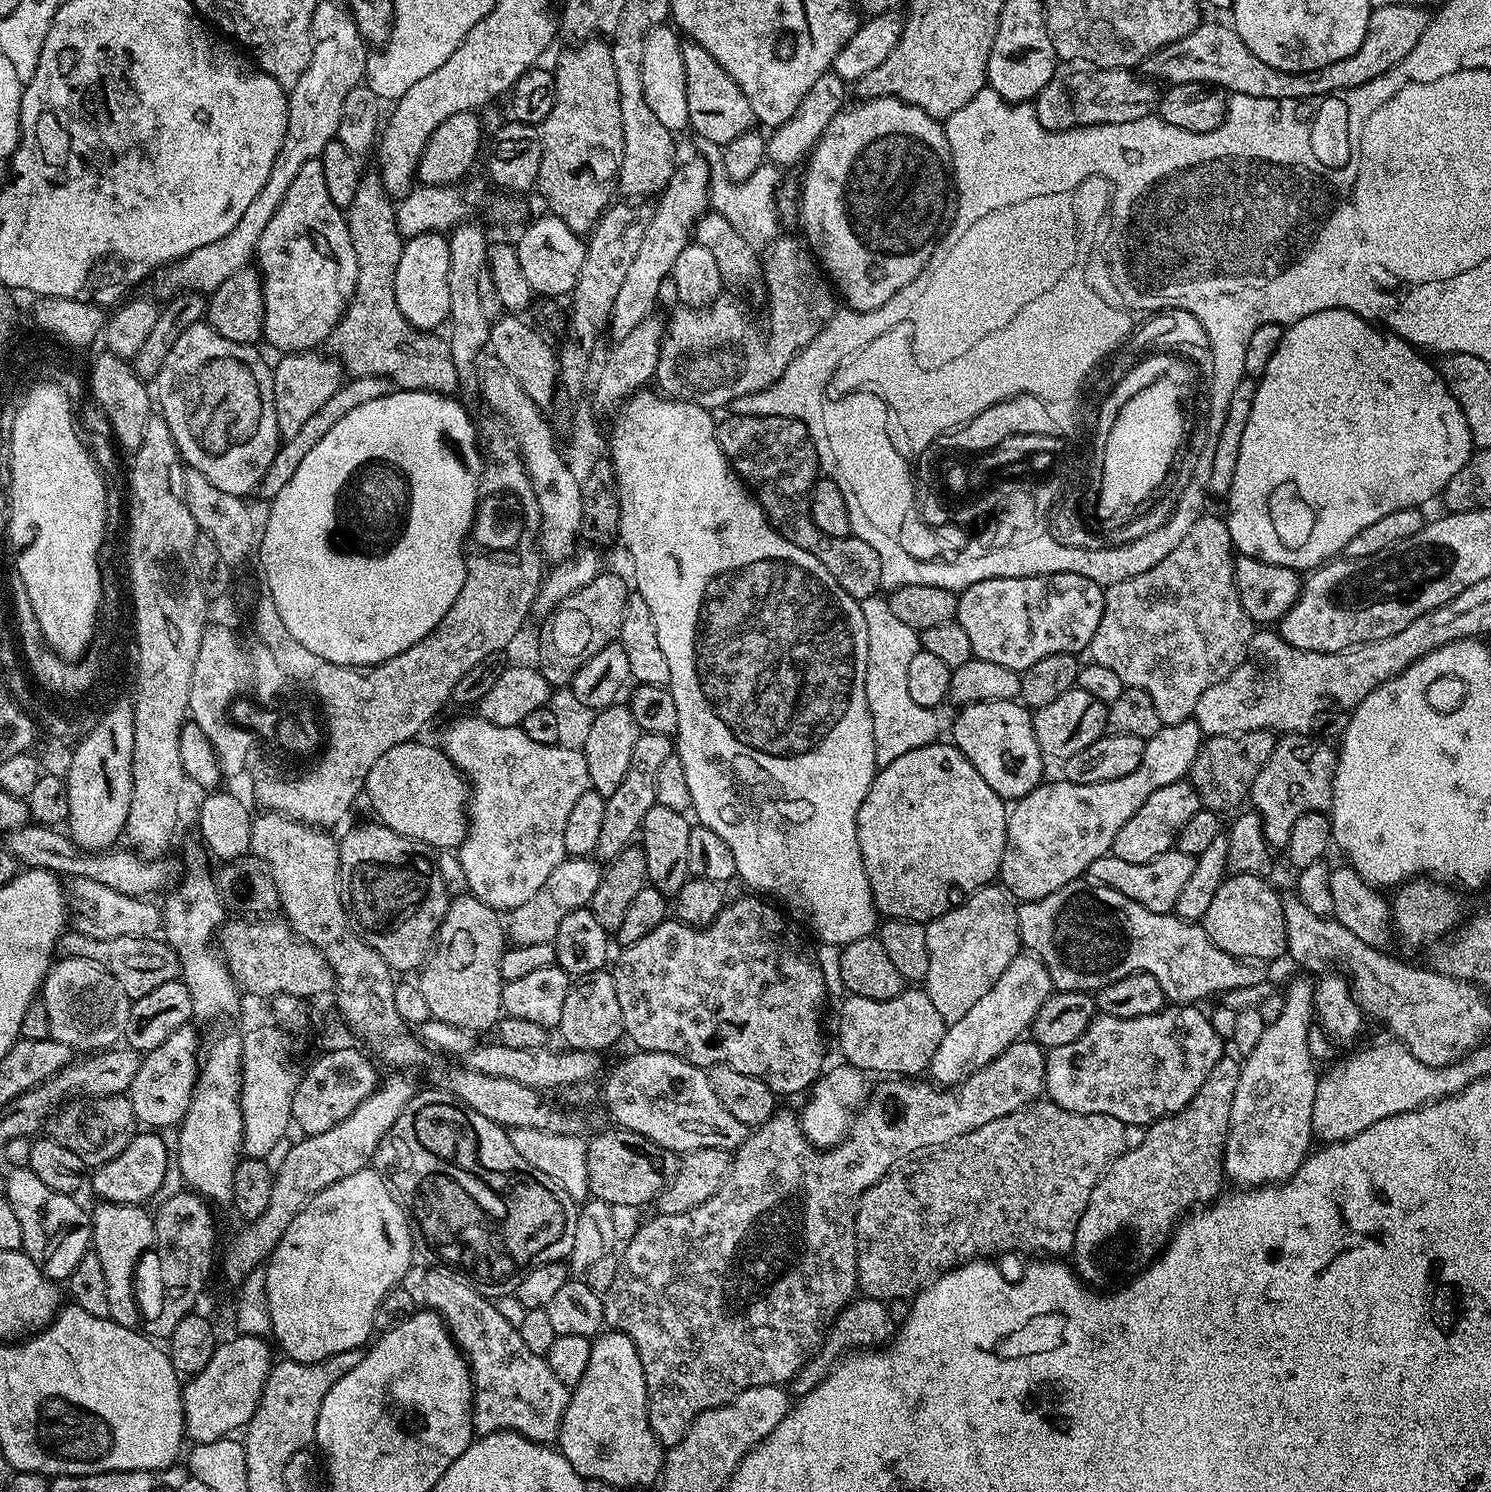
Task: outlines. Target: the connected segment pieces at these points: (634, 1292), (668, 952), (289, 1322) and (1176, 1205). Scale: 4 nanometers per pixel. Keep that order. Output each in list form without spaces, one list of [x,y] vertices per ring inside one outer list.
[[[1021,1038],[1013,1042],[1008,1049],[1002,1054],[998,1054],[998,1058],[994,1058],[991,1062],[985,1067],[980,1068],[977,1072],[974,1073],[973,1076],[968,1076],[961,1084],[953,1084],[951,1086],[945,1087],[943,1090],[937,1090],[931,1083],[928,1084],[916,1084],[920,1082],[901,1082],[896,1078],[888,1078],[883,1081],[883,1084],[886,1085],[886,1090],[888,1088],[892,1088],[894,1092],[898,1092],[900,1094],[900,1098],[902,1098],[902,1104],[894,1104],[894,1106],[888,1106],[888,1112],[884,1114],[884,1104],[880,1104],[880,1102],[873,1102],[871,1099],[867,1101],[855,1113],[854,1119],[851,1123],[850,1131],[847,1134],[847,1137],[840,1141],[840,1143],[831,1147],[827,1150],[821,1150],[817,1148],[815,1145],[811,1143],[804,1136],[803,1130],[800,1128],[800,1122],[797,1116],[797,1113],[792,1112],[783,1112],[783,1110],[777,1111],[773,1114],[772,1117],[765,1124],[759,1124],[758,1127],[751,1129],[748,1133],[748,1137],[745,1138],[740,1147],[735,1149],[734,1155],[732,1157],[732,1170],[728,1173],[728,1179],[724,1181],[724,1184],[721,1188],[714,1193],[710,1198],[706,1198],[706,1202],[702,1202],[702,1206],[698,1206],[694,1210],[690,1210],[686,1214],[670,1214],[669,1216],[661,1216],[659,1214],[653,1215],[653,1220],[648,1220],[644,1225],[641,1226],[640,1229],[637,1230],[636,1233],[632,1236],[632,1241],[629,1242],[628,1245],[624,1248],[624,1257],[621,1255],[619,1257],[618,1263],[616,1265],[616,1273],[614,1274],[614,1286],[610,1286],[610,1290],[606,1293],[603,1293],[604,1298],[604,1322],[605,1325],[609,1329],[621,1332],[622,1334],[626,1334],[629,1336],[634,1342],[634,1346],[638,1350],[638,1358],[642,1362],[642,1370],[644,1371],[644,1377],[646,1378],[646,1390],[648,1391],[648,1421],[650,1422],[650,1426],[652,1427],[652,1433],[660,1439],[661,1445],[665,1449],[673,1448],[678,1441],[688,1433],[688,1427],[692,1425],[692,1421],[696,1419],[698,1414],[702,1414],[706,1410],[710,1410],[711,1408],[717,1408],[718,1406],[722,1406],[723,1404],[728,1404],[731,1400],[735,1400],[738,1394],[742,1394],[742,1390],[744,1388],[753,1388],[754,1386],[766,1386],[767,1384],[779,1384],[781,1386],[787,1385],[789,1382],[795,1378],[798,1374],[798,1370],[802,1367],[803,1364],[807,1364],[809,1360],[812,1359],[817,1348],[820,1347],[822,1341],[825,1339],[826,1333],[832,1323],[833,1320],[836,1319],[837,1314],[839,1314],[847,1304],[852,1303],[854,1297],[858,1292],[858,1285],[856,1283],[856,1279],[858,1278],[858,1270],[856,1269],[856,1215],[858,1214],[858,1206],[860,1205],[860,1199],[862,1198],[862,1194],[866,1191],[870,1186],[874,1186],[878,1183],[882,1177],[887,1174],[887,1172],[891,1172],[893,1168],[896,1167],[897,1164],[915,1157],[917,1154],[923,1153],[925,1150],[931,1150],[933,1148],[939,1148],[941,1144],[945,1144],[946,1142],[950,1142],[954,1138],[958,1138],[962,1134],[966,1134],[970,1130],[978,1130],[978,1126],[986,1126],[986,1122],[994,1122],[998,1118],[1002,1118],[1003,1116],[1009,1116],[1010,1114],[1014,1114],[1015,1112],[1020,1111],[1021,1108],[1026,1108],[1030,1104],[1035,1104],[1037,1101],[1041,1099],[1045,1095],[1044,1091],[1044,1075],[1046,1074],[1046,1052],[1045,1049],[1041,1048],[1039,1044],[1036,1043],[1035,1040],[1031,1038]]]
[[[745,894],[739,900],[725,903],[718,918],[714,918],[714,922],[710,922],[705,928],[692,928],[688,924],[682,923],[681,920],[669,918],[658,926],[654,926],[654,930],[650,930],[650,934],[646,934],[646,938],[627,945],[621,951],[624,953],[616,960],[616,968],[611,969],[614,986],[618,990],[618,1006],[622,1006],[622,1022],[627,1039],[632,1039],[636,1043],[637,1049],[646,1052],[674,1054],[705,1070],[711,1068],[713,1064],[729,1064],[734,1066],[734,1070],[742,1070],[742,1074],[750,1074],[754,1078],[766,1082],[766,1086],[770,1086],[770,1090],[781,1097],[788,1096],[791,1092],[802,1090],[804,1092],[810,1089],[825,1067],[824,1028],[820,1025],[820,1019],[824,1016],[824,1000],[827,1001],[829,995],[826,990],[826,982],[822,978],[822,966],[818,962],[813,945],[808,945],[795,932],[797,929],[789,923],[785,913],[779,907],[776,909],[771,906],[776,907],[759,895]]]
[[[371,1167],[350,1174],[350,1178],[342,1178],[342,1182],[334,1182],[334,1186],[326,1186],[326,1190],[322,1190],[313,1200],[310,1200],[308,1205],[294,1218],[294,1222],[290,1222],[290,1226],[286,1226],[286,1234],[282,1234],[278,1246],[266,1261],[265,1284],[266,1298],[268,1299],[270,1318],[272,1319],[271,1335],[276,1336],[277,1342],[280,1343],[280,1348],[284,1351],[281,1353],[287,1359],[297,1360],[303,1364],[318,1364],[321,1360],[330,1358],[334,1354],[342,1354],[342,1350],[363,1349],[373,1335],[372,1319],[375,1316],[375,1311],[378,1310],[379,1304],[388,1291],[401,1283],[408,1269],[414,1263],[411,1231],[413,1232],[413,1229],[410,1227],[410,1220],[405,1209],[400,1201],[392,1195],[388,1183]]]
[[[1225,1054],[1214,1070],[1206,1074],[1206,1082],[1202,1082],[1198,1094],[1190,1098],[1185,1108],[1147,1125],[1142,1143],[1124,1151],[1100,1177],[1090,1194],[1090,1202],[1086,1202],[1086,1210],[1082,1210],[1070,1253],[1074,1271],[1083,1283],[1108,1286],[1100,1284],[1110,1283],[1115,1276],[1127,1277],[1147,1268],[1164,1251],[1164,1245],[1189,1209],[1221,1195],[1220,1180],[1225,1179],[1224,1147],[1230,1130],[1230,1106],[1234,1106],[1234,1093],[1238,1090],[1240,1077],[1241,1061],[1235,1058],[1235,1055]]]

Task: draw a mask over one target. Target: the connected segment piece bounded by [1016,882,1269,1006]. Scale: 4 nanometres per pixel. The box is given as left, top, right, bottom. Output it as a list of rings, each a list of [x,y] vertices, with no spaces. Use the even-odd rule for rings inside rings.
[[[1087,882],[1067,884],[1066,886],[1062,886],[1062,890],[1054,890],[1054,894],[1046,894],[1046,898],[1042,898],[1041,900],[1023,901],[1017,907],[1016,913],[1018,914],[1018,930],[1020,931],[1021,945],[1027,951],[1031,952],[1032,955],[1038,956],[1040,961],[1044,963],[1052,979],[1053,989],[1058,992],[1077,991],[1092,994],[1099,988],[1108,987],[1118,982],[1119,979],[1126,979],[1130,975],[1145,972],[1146,974],[1153,975],[1158,980],[1159,986],[1172,1004],[1191,1004],[1196,1006],[1201,1003],[1199,1000],[1204,1000],[1207,996],[1216,998],[1219,997],[1221,992],[1225,992],[1226,990],[1238,990],[1242,986],[1258,986],[1269,979],[1268,972],[1264,969],[1267,967],[1263,963],[1239,960],[1237,956],[1231,956],[1229,952],[1219,948],[1206,934],[1203,923],[1182,920],[1179,916],[1167,912],[1151,912],[1150,910],[1146,910],[1146,906],[1142,906],[1122,894],[1118,894],[1118,890],[1110,890],[1101,884],[1090,884]]]

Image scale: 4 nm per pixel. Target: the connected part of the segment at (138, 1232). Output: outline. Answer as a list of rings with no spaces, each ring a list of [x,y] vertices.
[[[107,1202],[97,1203],[96,1209],[91,1209],[90,1215],[92,1217],[92,1248],[95,1251],[98,1262],[102,1262],[102,1274],[106,1274],[106,1298],[108,1299],[108,1316],[116,1320],[122,1326],[127,1328],[136,1328],[140,1320],[140,1308],[136,1305],[136,1284],[132,1279],[136,1276],[136,1263],[144,1256],[144,1251],[151,1249],[156,1242],[156,1221],[151,1211],[147,1212],[147,1207],[138,1204],[109,1204]]]

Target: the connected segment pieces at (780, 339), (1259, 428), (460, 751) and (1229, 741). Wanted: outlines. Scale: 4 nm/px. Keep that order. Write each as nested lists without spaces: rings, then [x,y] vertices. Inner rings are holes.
[[[781,235],[773,241],[763,257],[762,284],[768,287],[768,317],[761,324],[752,320],[751,314],[742,305],[735,304],[728,294],[721,294],[707,308],[676,306],[672,317],[666,320],[654,377],[655,387],[663,395],[674,400],[688,400],[709,410],[727,409],[738,398],[742,398],[742,394],[754,394],[782,378],[786,366],[790,366],[793,358],[823,330],[826,322],[830,322],[838,310],[833,285],[826,279],[811,251],[797,240],[792,236]]]
[[[1348,308],[1318,310],[1318,314],[1310,314],[1285,327],[1282,342],[1278,342],[1278,350],[1274,350],[1274,358],[1270,358],[1266,370],[1256,380],[1254,406],[1250,406],[1250,418],[1246,422],[1246,430],[1242,430],[1238,466],[1234,466],[1234,482],[1230,482],[1226,497],[1226,519],[1232,547],[1239,555],[1253,556],[1297,570],[1315,570],[1321,564],[1339,557],[1358,530],[1366,530],[1366,526],[1378,522],[1378,518],[1386,518],[1386,514],[1394,514],[1394,510],[1420,508],[1427,500],[1435,496],[1437,499],[1443,493],[1446,482],[1450,482],[1450,478],[1454,478],[1454,474],[1458,474],[1458,470],[1462,470],[1462,466],[1466,466],[1472,457],[1474,445],[1462,406],[1454,394],[1450,394],[1439,371],[1433,365],[1431,368],[1419,355],[1423,356],[1407,340],[1393,336],[1387,330],[1381,331],[1375,323],[1363,320]]]
[[[479,714],[468,716],[465,720],[456,720],[444,732],[444,741],[442,741],[444,752],[452,761],[454,766],[462,773],[470,785],[470,799],[468,801],[468,832],[464,836],[464,840],[460,843],[458,855],[460,857],[460,865],[466,874],[466,882],[468,883],[467,891],[473,892],[479,903],[485,904],[490,910],[511,910],[522,906],[522,902],[527,902],[529,898],[534,898],[535,892],[540,889],[542,882],[546,882],[546,878],[550,878],[550,874],[554,874],[554,870],[566,859],[564,851],[564,835],[566,834],[566,818],[570,818],[570,810],[574,806],[574,802],[578,802],[578,798],[582,798],[584,792],[589,791],[588,771],[586,770],[586,758],[583,751],[579,747],[576,748],[560,748],[556,744],[543,744],[542,742],[534,742],[534,738],[530,738],[525,734],[523,727],[517,726],[498,726],[494,722],[484,719]]]
[[[1266,728],[1233,736],[1207,737],[1201,743],[1190,773],[1191,786],[1200,795],[1201,805],[1217,814],[1239,809],[1239,804],[1249,799],[1254,778],[1258,778],[1258,770],[1266,766],[1266,758],[1270,758],[1276,742],[1277,737]]]

